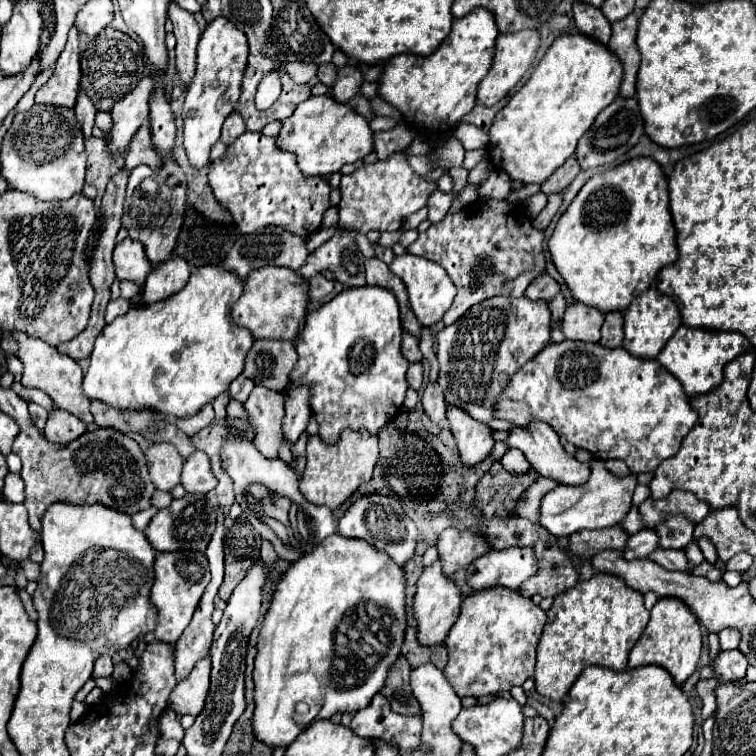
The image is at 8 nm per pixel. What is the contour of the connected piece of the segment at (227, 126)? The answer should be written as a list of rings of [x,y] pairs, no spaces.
[[[231,112],[223,124],[223,130],[221,130],[221,140],[225,144],[231,144],[233,140],[237,140],[241,134],[245,132],[245,122],[241,118],[241,114],[237,112]]]

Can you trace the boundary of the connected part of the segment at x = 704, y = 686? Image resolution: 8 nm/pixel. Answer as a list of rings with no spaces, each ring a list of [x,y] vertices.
[[[712,678],[709,680],[700,680],[696,685],[697,692],[703,703],[701,708],[701,716],[703,721],[710,717],[716,710],[714,689],[717,683],[717,679]]]

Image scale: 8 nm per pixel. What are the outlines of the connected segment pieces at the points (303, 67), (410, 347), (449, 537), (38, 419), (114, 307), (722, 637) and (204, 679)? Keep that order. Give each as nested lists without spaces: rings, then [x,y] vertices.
[[[295,62],[295,64],[285,64],[283,70],[291,76],[291,80],[295,80],[297,84],[307,84],[315,74],[317,74],[317,66],[311,66],[311,64],[301,64],[301,62]]]
[[[403,334],[403,342],[401,342],[401,352],[407,358],[407,362],[421,362],[421,350],[419,350],[419,340],[415,340],[415,336],[411,334]]]
[[[447,528],[437,538],[437,552],[443,564],[443,574],[451,576],[487,554],[487,542],[481,534],[459,534],[455,528]]]
[[[29,404],[29,414],[31,414],[31,420],[33,420],[33,424],[39,428],[39,432],[43,432],[43,426],[45,426],[45,422],[47,422],[47,416],[49,416],[49,412],[43,408],[43,406],[39,406],[39,404]]]
[[[117,298],[117,300],[111,300],[109,306],[105,311],[105,321],[110,324],[118,316],[123,316],[127,313],[127,310],[131,308],[131,302],[125,300],[125,298]]]
[[[727,628],[723,632],[719,632],[719,644],[721,644],[721,650],[729,650],[729,648],[737,648],[741,642],[741,634],[739,630],[733,630],[733,628]]]
[[[203,658],[195,664],[191,674],[185,680],[179,680],[169,696],[169,708],[173,708],[179,716],[191,714],[197,716],[203,710],[203,702],[209,690],[209,672],[211,660]]]

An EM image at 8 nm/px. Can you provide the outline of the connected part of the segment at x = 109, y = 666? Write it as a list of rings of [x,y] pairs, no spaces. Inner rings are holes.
[[[99,656],[95,660],[95,668],[93,668],[93,676],[111,676],[113,674],[113,662],[111,656]]]

